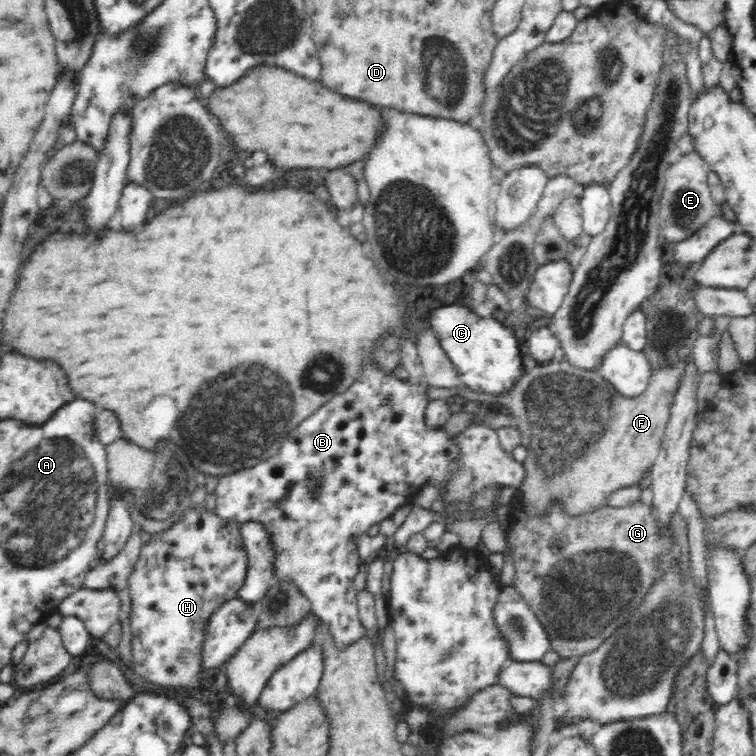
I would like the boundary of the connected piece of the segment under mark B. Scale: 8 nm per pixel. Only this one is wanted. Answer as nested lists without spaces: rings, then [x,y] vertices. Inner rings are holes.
[[[405,338],[404,342],[402,342],[402,348],[399,348],[399,354],[401,357],[400,364],[406,369],[406,373],[409,375],[408,379],[396,377],[396,374],[386,374],[382,368],[378,368],[374,364],[372,351],[366,348],[364,353],[361,354],[361,372],[358,373],[357,380],[352,382],[351,386],[348,386],[344,392],[332,396],[324,406],[317,408],[312,413],[312,416],[309,416],[294,430],[291,430],[279,446],[277,452],[270,458],[260,461],[258,465],[252,468],[243,468],[231,475],[220,477],[214,491],[216,494],[214,511],[220,517],[221,522],[236,523],[238,527],[246,523],[256,523],[261,530],[264,530],[265,536],[268,538],[268,544],[273,550],[274,582],[278,584],[294,584],[299,589],[301,595],[309,601],[312,614],[324,621],[324,625],[327,626],[328,630],[331,630],[332,636],[335,637],[336,643],[339,644],[349,644],[350,641],[365,637],[367,633],[367,630],[365,630],[365,627],[359,620],[354,578],[364,568],[361,560],[377,558],[382,555],[382,548],[387,537],[381,533],[378,533],[376,536],[370,536],[366,532],[374,524],[390,519],[396,510],[406,505],[408,497],[422,489],[425,485],[434,485],[438,489],[440,486],[444,486],[445,478],[448,477],[448,464],[457,456],[457,450],[453,448],[452,437],[448,436],[444,428],[428,429],[424,425],[424,412],[430,400],[427,396],[428,384],[423,381],[425,375],[415,340]],[[309,483],[314,484],[312,489],[307,486]]]

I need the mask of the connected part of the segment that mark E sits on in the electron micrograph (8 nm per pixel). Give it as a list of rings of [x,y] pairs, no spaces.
[[[695,151],[681,156],[666,172],[666,182],[660,199],[660,234],[666,244],[674,244],[693,235],[717,215],[708,186],[708,168]]]

